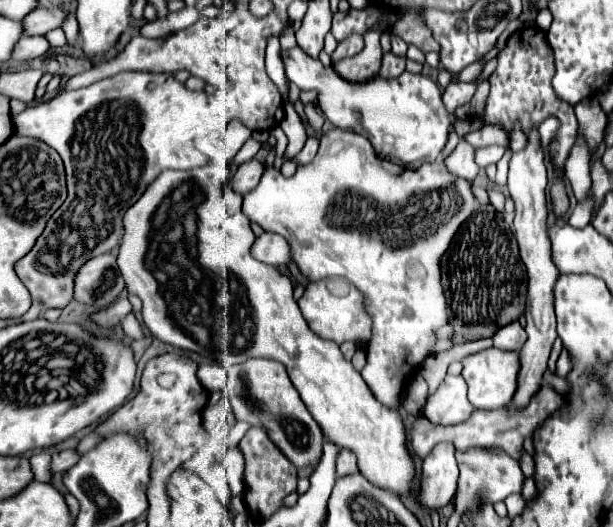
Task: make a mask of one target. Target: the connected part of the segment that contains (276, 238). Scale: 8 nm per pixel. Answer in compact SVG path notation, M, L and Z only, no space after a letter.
M263 232L259 238L255 238L251 254L253 258L259 258L261 262L271 266L283 266L291 262L291 250L287 240L273 232Z

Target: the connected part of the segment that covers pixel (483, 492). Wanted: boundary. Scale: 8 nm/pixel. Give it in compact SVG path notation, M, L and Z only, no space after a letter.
M471 448L467 452L457 452L459 462L459 490L455 496L455 508L463 510L469 508L475 496L481 496L485 502L501 502L509 494L519 494L525 482L525 474L519 468L519 462L509 458L501 448Z

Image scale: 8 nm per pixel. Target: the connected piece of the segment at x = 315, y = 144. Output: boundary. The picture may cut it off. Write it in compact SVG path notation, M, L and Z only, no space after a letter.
M309 136L309 138L307 138L307 142L305 142L305 146L303 146L303 150L293 158L293 160L295 160L295 164L309 164L309 162L315 158L317 148L319 148L319 140Z

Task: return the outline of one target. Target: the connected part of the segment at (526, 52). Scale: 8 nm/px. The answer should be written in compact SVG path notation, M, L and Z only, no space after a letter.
M523 26L519 28L517 32L513 32L503 50L497 54L497 68L495 72L487 78L489 84L491 84L491 92L489 92L489 98L487 98L487 108L485 108L485 120L483 122L477 122L477 120L457 120L455 122L455 132L459 136L471 132L471 130L477 130L481 128L483 124L489 124L489 122L497 122L497 124L503 124L507 130L511 128L511 124L515 120L519 120L523 124L523 130L527 132L531 126L539 126L549 114L553 116L559 116L559 132L557 132L557 140L551 144L551 162L555 164L557 168L557 174L559 174L559 180L553 184L551 188L551 196L553 196L553 206L555 206L555 214L557 216L563 216L569 208L569 200L567 200L567 194L565 194L565 186L563 186L563 164L565 164L565 158L569 156L569 150L575 142L575 134L577 134L577 118L575 118L575 112L573 112L573 106L561 102L553 88L551 88L551 78L553 78L553 52L549 48L549 44L545 42L543 38L543 32L535 26Z

